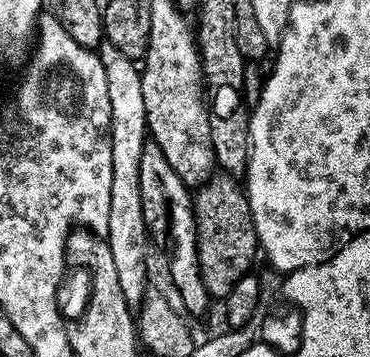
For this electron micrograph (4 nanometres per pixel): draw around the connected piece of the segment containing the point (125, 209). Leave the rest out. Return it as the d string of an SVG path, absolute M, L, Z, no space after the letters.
M107 40L100 43L98 53L102 68L106 70L106 92L110 92L110 120L112 121L112 179L110 180L110 224L106 241L110 256L114 256L114 265L118 271L118 280L122 284L122 296L126 296L129 306L136 308L143 303L148 286L148 246L150 235L148 225L142 216L142 184L138 184L138 164L142 164L142 148L149 137L146 120L146 103L142 100L141 67L133 59L122 56L118 48Z

